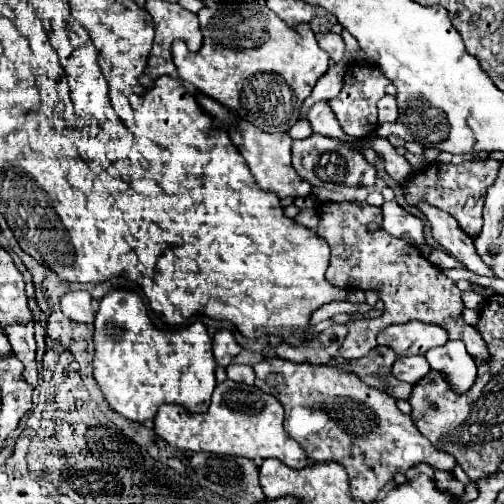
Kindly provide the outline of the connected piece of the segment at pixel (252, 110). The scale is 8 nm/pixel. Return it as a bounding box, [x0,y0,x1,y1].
[172,8,330,134]

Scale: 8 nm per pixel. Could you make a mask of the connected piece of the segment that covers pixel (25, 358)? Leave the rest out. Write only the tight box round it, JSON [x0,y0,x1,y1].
[4,324,38,386]

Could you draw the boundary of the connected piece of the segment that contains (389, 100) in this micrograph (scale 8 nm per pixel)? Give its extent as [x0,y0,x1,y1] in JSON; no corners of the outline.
[378,96,398,122]

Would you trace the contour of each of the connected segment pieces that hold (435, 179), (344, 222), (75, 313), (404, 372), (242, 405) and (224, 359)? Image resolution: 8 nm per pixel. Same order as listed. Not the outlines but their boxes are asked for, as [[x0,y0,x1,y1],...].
[[406,158,500,238],[316,201,490,360],[60,290,94,322],[392,356,430,384],[154,380,310,470],[214,330,242,368]]

